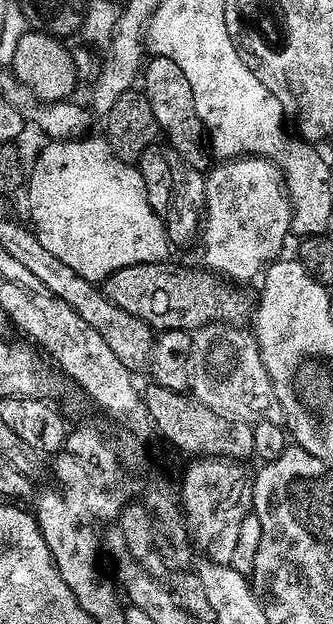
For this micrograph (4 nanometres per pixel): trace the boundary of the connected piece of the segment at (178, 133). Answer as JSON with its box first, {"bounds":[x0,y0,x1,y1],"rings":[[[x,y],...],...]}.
{"bounds":[141,56,213,171],"rings":[[[152,56],[141,70],[141,89],[149,99],[149,107],[153,107],[153,115],[157,115],[159,132],[171,144],[170,152],[180,157],[189,167],[197,167],[204,171],[213,165],[213,154],[207,136],[207,130],[201,123],[201,115],[197,115],[197,103],[193,99],[193,87],[189,87],[189,79],[185,79],[185,71],[173,63],[173,59]]]}

